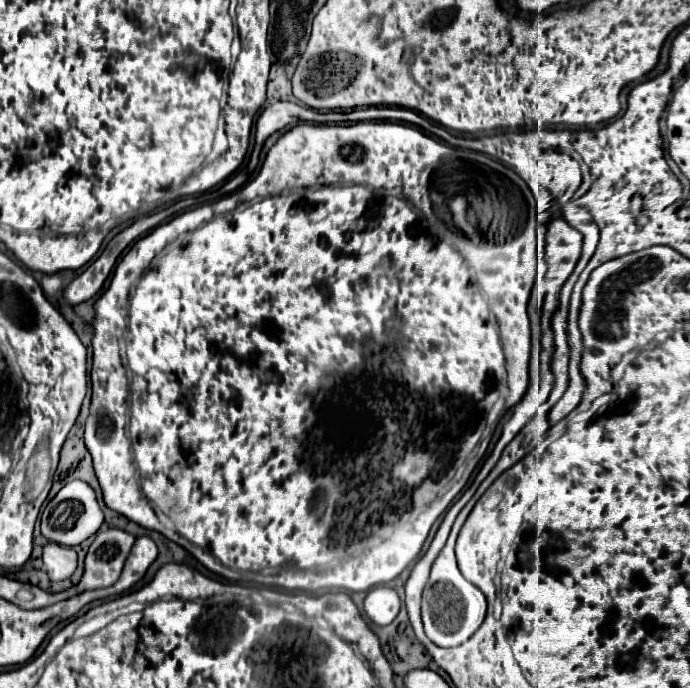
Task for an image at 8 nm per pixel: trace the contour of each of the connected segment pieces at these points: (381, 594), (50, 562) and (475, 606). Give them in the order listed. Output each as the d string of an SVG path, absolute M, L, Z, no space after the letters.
M386 586L372 588L364 600L366 616L378 626L388 626L396 618L398 610L400 610L400 598L396 590Z
M54 542L44 546L44 570L52 582L70 578L76 566L78 566L78 554L72 548Z
M458 518L456 524L452 526L446 546L442 548L436 562L432 564L432 572L430 572L428 584L424 588L424 594L422 594L424 632L436 646L442 646L442 648L452 648L452 646L466 642L480 628L480 624L484 622L484 616L486 616L484 594L472 582L468 582L456 566L454 542L456 542L460 526L462 526L462 518Z

